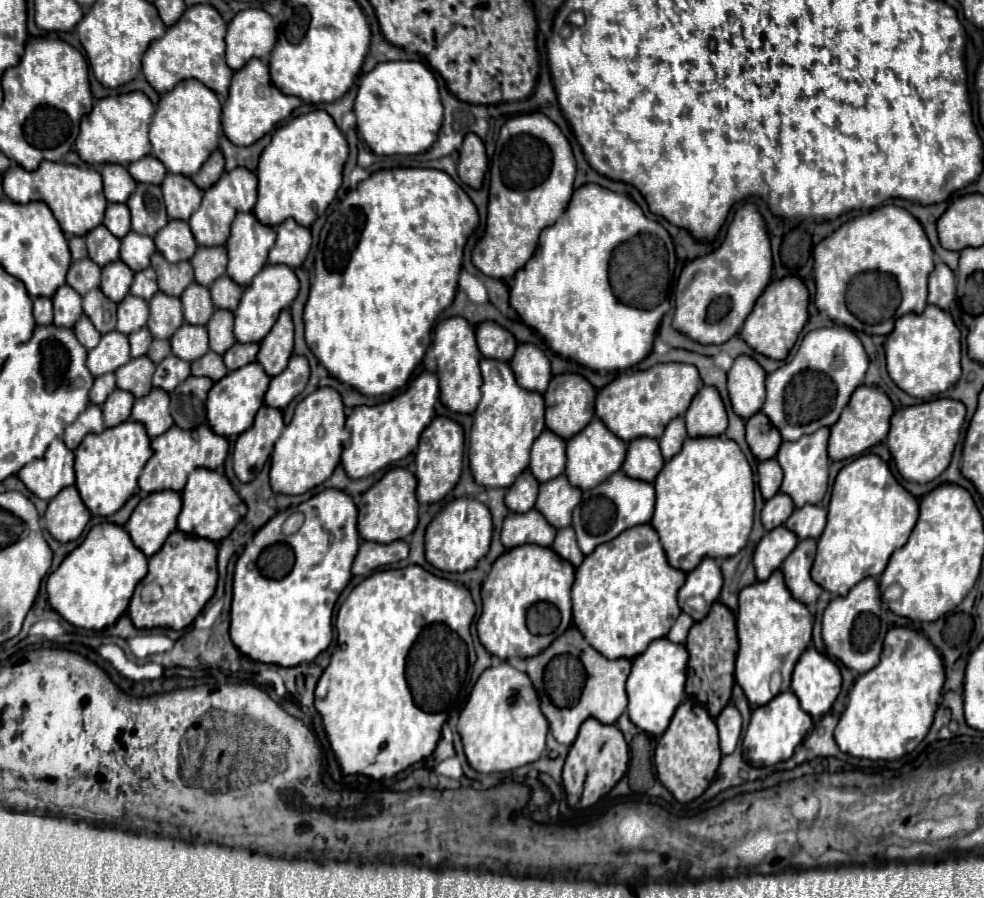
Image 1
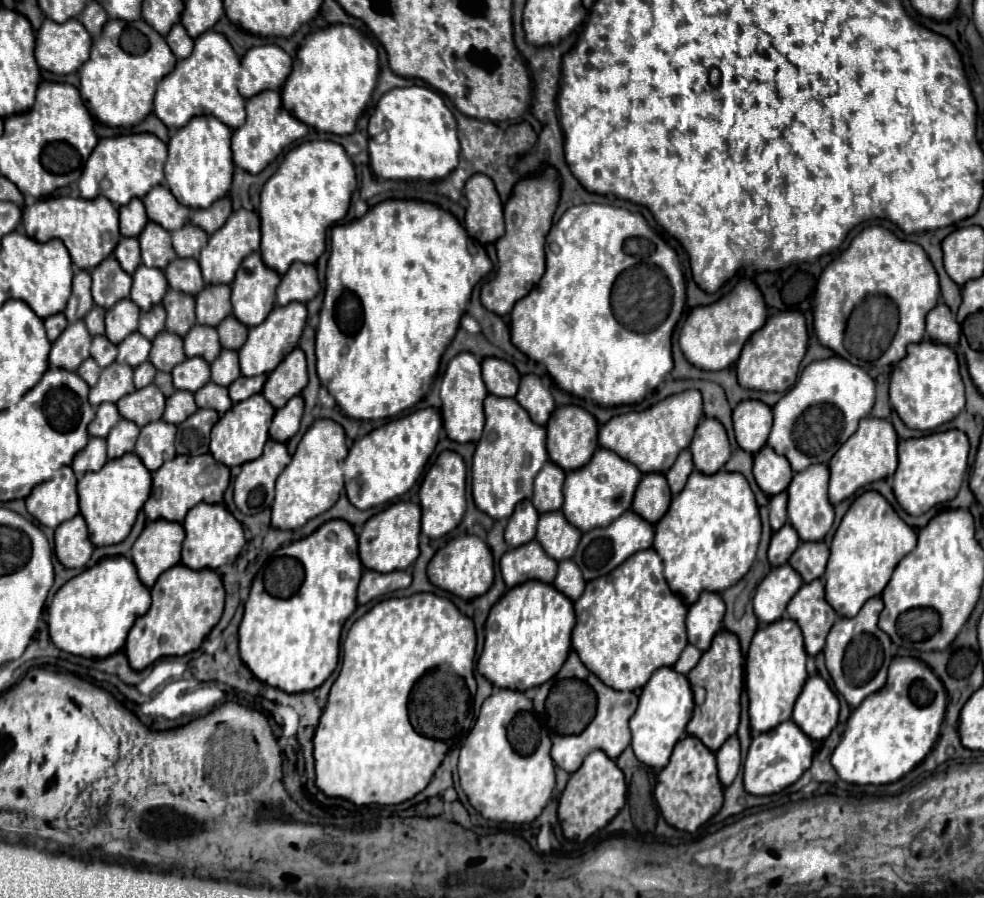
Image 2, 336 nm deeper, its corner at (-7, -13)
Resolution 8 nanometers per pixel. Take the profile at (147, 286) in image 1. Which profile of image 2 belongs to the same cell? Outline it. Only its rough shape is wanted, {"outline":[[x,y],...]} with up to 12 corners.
{"outline":[[161,304],[141,312],[139,332],[153,340],[165,328]]}

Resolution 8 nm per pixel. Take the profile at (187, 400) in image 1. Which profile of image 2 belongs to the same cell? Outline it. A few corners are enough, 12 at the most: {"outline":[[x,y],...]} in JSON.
{"outline":[[199,408],[177,426],[177,454],[209,452],[219,414]]}

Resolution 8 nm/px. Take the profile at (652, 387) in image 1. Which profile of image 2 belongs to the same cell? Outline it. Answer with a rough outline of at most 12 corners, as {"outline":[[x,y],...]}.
{"outline":[[699,390],[613,416],[599,446],[667,472],[703,416]]}

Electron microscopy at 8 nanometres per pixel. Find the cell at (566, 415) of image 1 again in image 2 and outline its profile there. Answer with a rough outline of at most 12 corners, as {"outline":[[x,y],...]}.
{"outline":[[559,406],[547,422],[549,460],[565,472],[589,462],[597,420]]}

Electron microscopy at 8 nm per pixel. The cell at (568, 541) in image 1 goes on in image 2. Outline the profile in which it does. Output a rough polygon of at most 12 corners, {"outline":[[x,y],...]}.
{"outline":[[571,558],[559,562],[553,586],[571,600],[583,594],[585,580]]}

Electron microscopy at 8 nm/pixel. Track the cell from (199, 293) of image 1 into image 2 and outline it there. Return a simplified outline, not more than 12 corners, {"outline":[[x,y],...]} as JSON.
{"outline":[[195,324],[187,332],[185,354],[213,362],[221,352],[217,330]]}

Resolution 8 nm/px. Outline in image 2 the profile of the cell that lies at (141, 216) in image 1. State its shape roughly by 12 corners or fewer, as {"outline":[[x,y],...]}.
{"outline":[[155,222],[139,234],[145,266],[177,258],[171,234]]}

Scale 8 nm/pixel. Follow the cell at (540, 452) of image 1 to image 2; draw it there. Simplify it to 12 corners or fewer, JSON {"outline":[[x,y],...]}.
{"outline":[[547,460],[535,478],[533,506],[561,510],[565,472]]}

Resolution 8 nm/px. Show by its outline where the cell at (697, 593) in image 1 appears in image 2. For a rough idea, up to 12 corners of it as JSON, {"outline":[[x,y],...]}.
{"outline":[[705,592],[689,606],[688,642],[707,650],[721,630],[725,602]]}

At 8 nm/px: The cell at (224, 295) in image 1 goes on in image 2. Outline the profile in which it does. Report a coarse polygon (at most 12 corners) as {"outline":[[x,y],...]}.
{"outline":[[235,316],[217,326],[223,348],[239,350],[247,330]]}

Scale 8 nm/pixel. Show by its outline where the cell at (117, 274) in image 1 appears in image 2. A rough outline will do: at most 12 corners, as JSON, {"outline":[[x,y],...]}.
{"outline":[[129,298],[107,310],[105,336],[119,344],[137,330],[139,306]]}

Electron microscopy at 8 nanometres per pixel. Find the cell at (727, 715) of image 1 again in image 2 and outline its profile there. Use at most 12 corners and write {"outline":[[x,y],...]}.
{"outline":[[731,736],[715,752],[719,780],[729,786],[741,768],[739,738]]}

